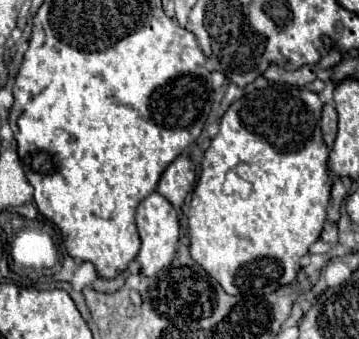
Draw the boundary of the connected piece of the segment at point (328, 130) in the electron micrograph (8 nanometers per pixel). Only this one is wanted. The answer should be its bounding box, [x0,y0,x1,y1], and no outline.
[321,104,337,148]

